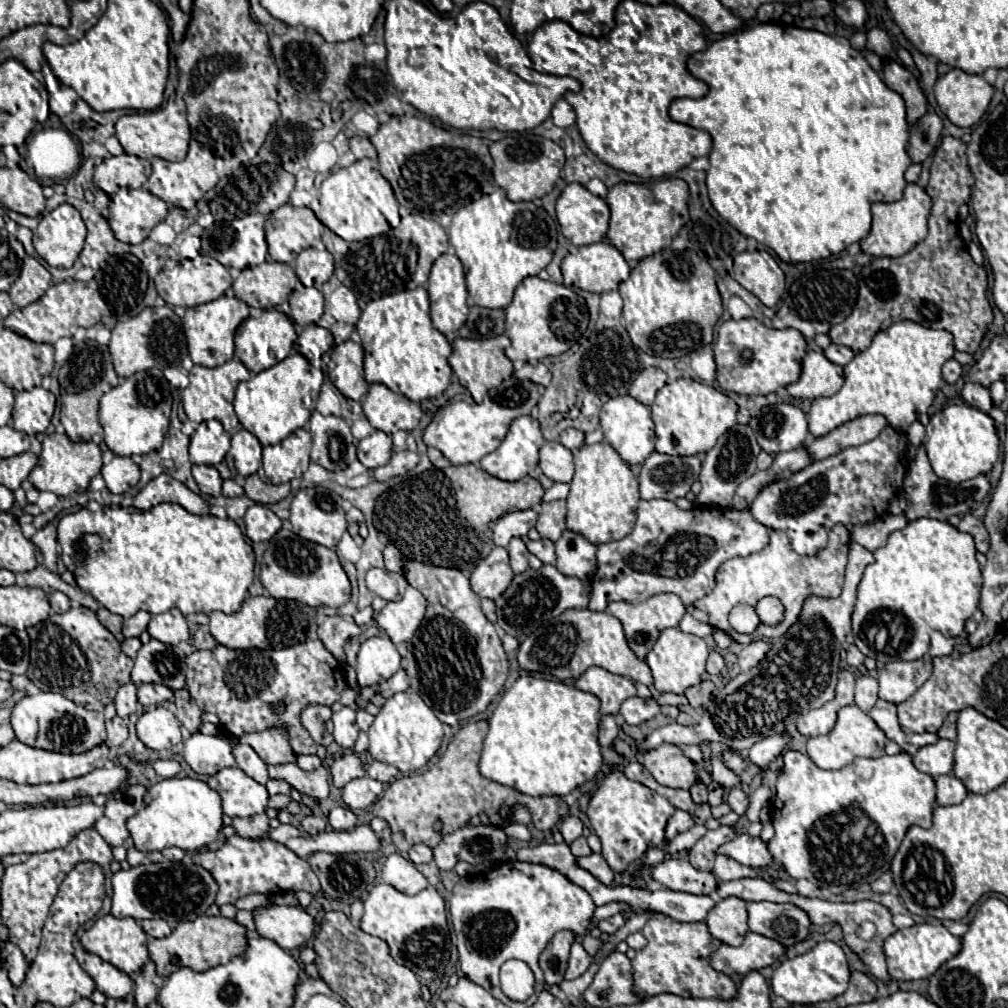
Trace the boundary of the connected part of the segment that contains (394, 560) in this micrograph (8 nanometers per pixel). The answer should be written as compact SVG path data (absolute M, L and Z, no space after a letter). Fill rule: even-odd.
M388 543L384 547L384 563L386 563L388 571L402 573L402 569L404 569L404 557L402 557L402 553L392 543Z

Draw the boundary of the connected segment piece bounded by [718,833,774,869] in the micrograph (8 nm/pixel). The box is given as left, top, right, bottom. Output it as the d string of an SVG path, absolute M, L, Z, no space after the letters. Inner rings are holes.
M742 833L736 839L732 839L730 843L722 845L718 849L718 853L728 855L728 857L736 859L738 863L754 867L754 869L768 867L774 861L768 845L760 837L750 837L748 833Z

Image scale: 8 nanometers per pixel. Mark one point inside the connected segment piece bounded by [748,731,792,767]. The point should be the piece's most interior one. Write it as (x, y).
(764, 752)

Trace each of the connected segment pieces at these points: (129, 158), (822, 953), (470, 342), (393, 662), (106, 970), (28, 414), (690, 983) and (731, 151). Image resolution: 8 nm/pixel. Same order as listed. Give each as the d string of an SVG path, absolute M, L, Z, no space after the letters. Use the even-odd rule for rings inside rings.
M126 153L118 157L108 157L94 169L94 183L108 195L114 195L120 187L138 189L148 181L148 177L150 161Z
M822 941L804 955L782 961L772 975L772 991L778 997L784 997L790 1005L812 1005L820 1001L832 1001L842 995L850 983L850 969L846 955L840 945L832 941Z
M496 335L490 339L462 339L456 337L452 341L452 355L448 359L452 371L456 373L462 387L466 387L474 401L480 403L484 393L500 385L504 379L512 375L512 361L505 355L505 350L511 345L511 341L505 335Z
M386 633L366 639L358 651L356 665L360 687L378 685L380 681L392 677L400 669L400 663L402 657Z
M77 937L73 941L73 947L76 949L74 955L76 955L78 963L94 979L96 989L100 993L104 993L110 999L124 999L132 991L132 979L126 973L122 973L120 969L116 969L112 963L102 961L98 955L88 953L80 945Z
M34 387L32 391L20 391L16 393L16 405L12 411L12 427L28 435L44 433L46 427L50 425L54 407L56 407L54 393L42 387Z
M652 915L642 929L648 945L636 951L632 959L634 969L634 991L644 997L672 993L678 997L716 997L730 999L736 995L736 985L724 973L718 973L706 961L722 943L708 933L704 921L700 923L678 923L670 919L658 919L662 915Z
M773 22L758 23L723 36L720 41L712 43L706 51L694 53L688 59L688 71L694 77L702 79L704 83L708 83L710 91L702 99L674 99L670 105L670 117L678 123L708 131L712 137L712 149L709 155L710 169L706 172L706 186L710 201L712 201L714 209L720 213L720 217L724 217L734 229L738 229L746 237L756 239L758 243L768 245L782 261L804 263L804 261L826 259L830 255L844 251L848 245L864 239L870 233L872 203L898 201L902 197L902 191L906 185L904 171L912 163L906 153L910 125L906 121L904 99L882 83L880 75L868 65L868 61L864 59L864 55L860 51L850 47L848 39L824 35L820 31L798 29L795 25L780 25Z

